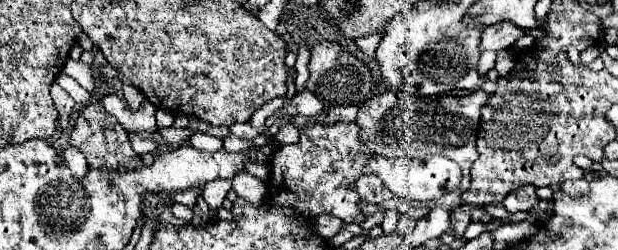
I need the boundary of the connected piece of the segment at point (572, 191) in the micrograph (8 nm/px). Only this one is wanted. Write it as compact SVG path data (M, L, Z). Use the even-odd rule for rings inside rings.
M584 178L578 180L567 180L560 184L560 188L567 193L567 195L571 195L571 197L580 197L583 196L584 193L589 193L589 182Z

